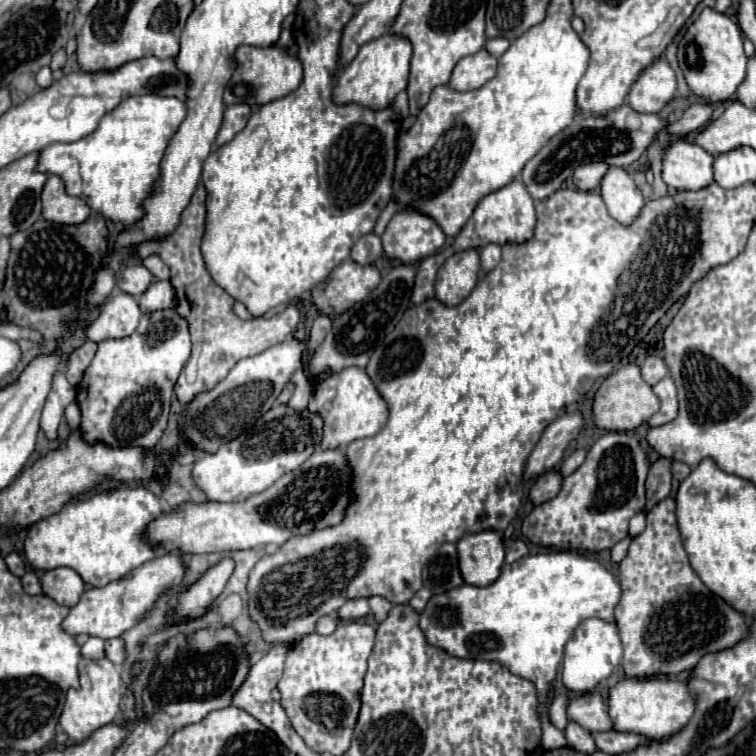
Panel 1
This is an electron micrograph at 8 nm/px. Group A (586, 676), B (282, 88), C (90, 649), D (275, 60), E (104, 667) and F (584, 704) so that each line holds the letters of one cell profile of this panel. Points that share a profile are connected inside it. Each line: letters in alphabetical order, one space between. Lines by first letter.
A
B D
C
E
F

